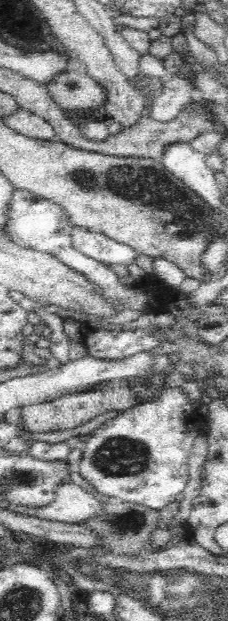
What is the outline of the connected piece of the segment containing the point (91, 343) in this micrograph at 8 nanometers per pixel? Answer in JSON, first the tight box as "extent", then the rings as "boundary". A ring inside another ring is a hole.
{"extent":[85,328,159,362],"boundary":[[[89,328],[85,334],[85,344],[89,356],[110,362],[121,362],[159,346],[158,340],[141,328],[119,331]]]}

